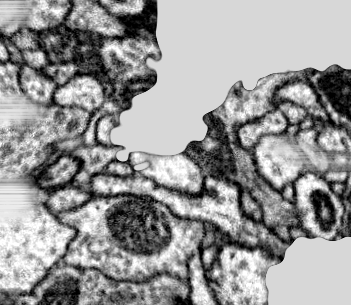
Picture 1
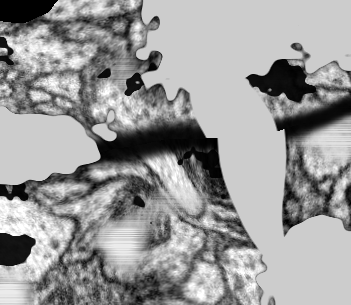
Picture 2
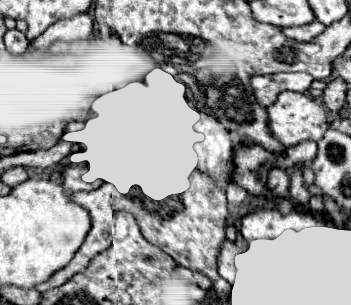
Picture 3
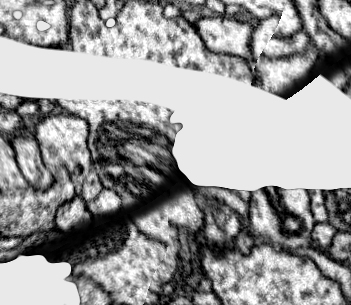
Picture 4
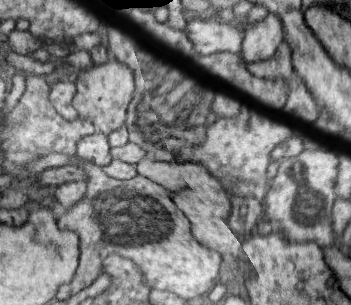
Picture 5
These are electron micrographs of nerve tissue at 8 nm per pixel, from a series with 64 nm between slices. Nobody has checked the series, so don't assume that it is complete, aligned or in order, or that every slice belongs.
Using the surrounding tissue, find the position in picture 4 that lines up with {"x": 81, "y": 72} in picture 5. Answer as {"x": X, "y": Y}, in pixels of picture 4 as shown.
{"x": 36, "y": 122}

